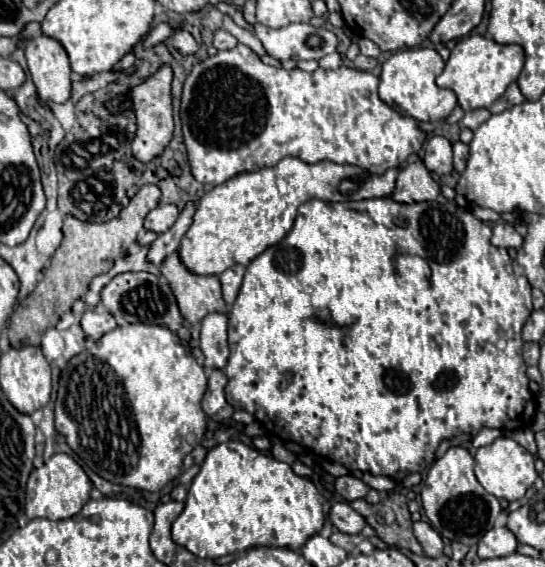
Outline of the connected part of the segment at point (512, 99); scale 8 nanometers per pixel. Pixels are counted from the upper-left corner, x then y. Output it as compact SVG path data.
M512 82L512 84L506 88L506 92L490 106L490 112L492 112L492 114L500 114L502 110L512 108L512 106L518 106L518 104L522 104L524 100L526 100L526 98L524 98L522 92L518 90L518 84Z

